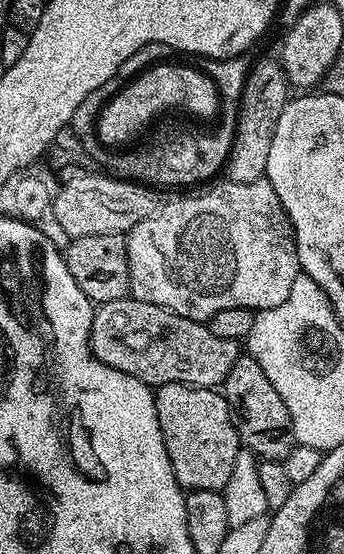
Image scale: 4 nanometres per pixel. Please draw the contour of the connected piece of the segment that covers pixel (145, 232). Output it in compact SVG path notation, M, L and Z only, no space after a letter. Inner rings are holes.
M261 178L252 184L236 184L229 180L222 180L219 186L213 186L206 188L211 188L211 190L206 190L203 194L194 194L191 198L170 198L167 201L167 207L162 210L162 217L140 220L140 224L136 224L125 235L128 252L128 280L130 281L129 297L144 300L148 304L156 304L160 308L171 310L180 316L203 324L209 323L210 318L216 316L216 312L224 308L248 308L261 312L276 308L276 304L284 304L284 300L288 300L288 292L292 292L292 284L298 278L300 267L298 249L294 243L294 229L290 218L286 215L286 210L280 204L280 196L276 196L276 188L272 188L267 178Z

